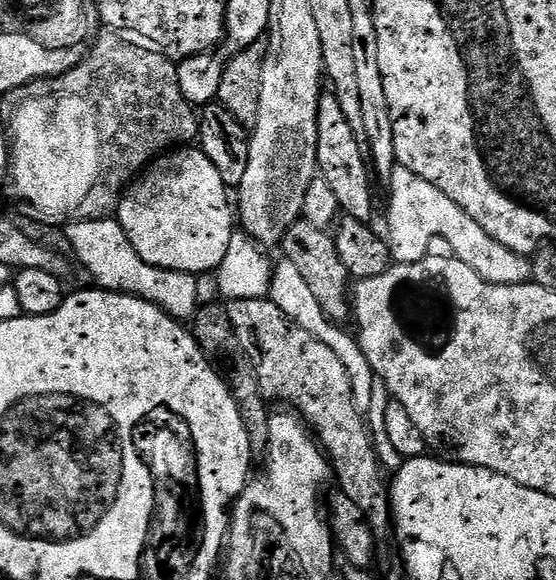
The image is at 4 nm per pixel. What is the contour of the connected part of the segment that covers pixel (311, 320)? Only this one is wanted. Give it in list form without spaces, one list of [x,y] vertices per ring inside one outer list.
[[[282,258],[279,259],[279,264],[277,261],[273,265],[273,269],[269,300],[276,306],[280,306],[280,310],[293,324],[308,330],[308,334],[320,338],[320,342],[324,342],[324,346],[328,346],[328,350],[332,350],[332,354],[336,354],[336,358],[340,358],[340,362],[344,362],[344,370],[348,370],[348,378],[352,382],[352,398],[356,402],[356,410],[365,414],[372,406],[372,382],[376,377],[368,358],[364,358],[362,347],[358,345],[357,339],[351,333],[349,336],[342,329],[345,327],[339,326],[324,314],[324,310],[320,308],[320,302],[316,302],[316,297],[312,294],[308,282],[304,282],[297,266],[292,266],[292,262]]]

